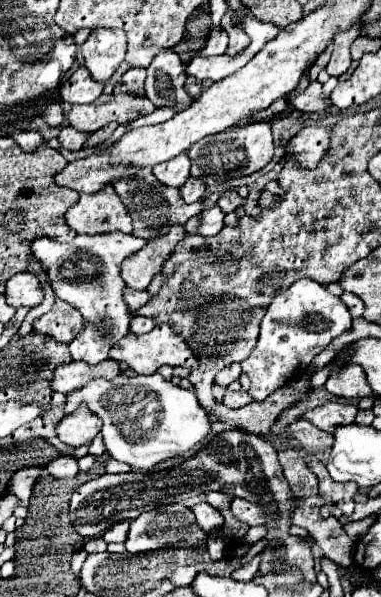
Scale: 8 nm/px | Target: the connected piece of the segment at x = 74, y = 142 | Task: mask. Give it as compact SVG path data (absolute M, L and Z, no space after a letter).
M70 125L62 127L62 131L58 133L60 145L62 145L64 149L68 149L68 151L78 151L78 149L82 149L82 145L86 143L86 139L88 139L88 133L76 131L76 129L70 127Z

